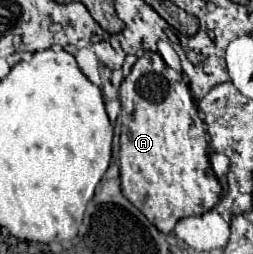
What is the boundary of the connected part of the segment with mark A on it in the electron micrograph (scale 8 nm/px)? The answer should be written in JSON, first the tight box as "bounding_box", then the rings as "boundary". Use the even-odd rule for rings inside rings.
{"bounding_box":[113,51,221,233],"boundary":[[[147,51],[133,65],[129,77],[123,79],[119,89],[121,111],[121,131],[114,127],[113,139],[120,139],[119,168],[121,191],[143,215],[161,231],[171,233],[179,219],[191,215],[203,215],[219,203],[221,185],[215,179],[207,157],[205,123],[199,119],[197,105],[191,99],[191,91],[179,73],[165,65],[159,53]]]}

